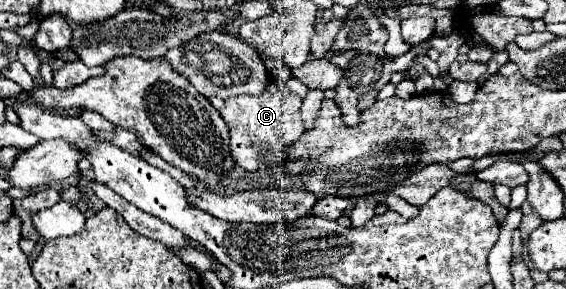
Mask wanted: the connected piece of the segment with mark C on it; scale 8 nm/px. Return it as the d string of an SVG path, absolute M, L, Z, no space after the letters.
M274 80L268 82L260 96L236 96L226 98L220 116L230 130L230 152L236 166L244 170L258 170L264 164L284 166L288 158L288 148L300 140L304 134L304 122L300 118L302 98L292 94L284 86L276 86Z

